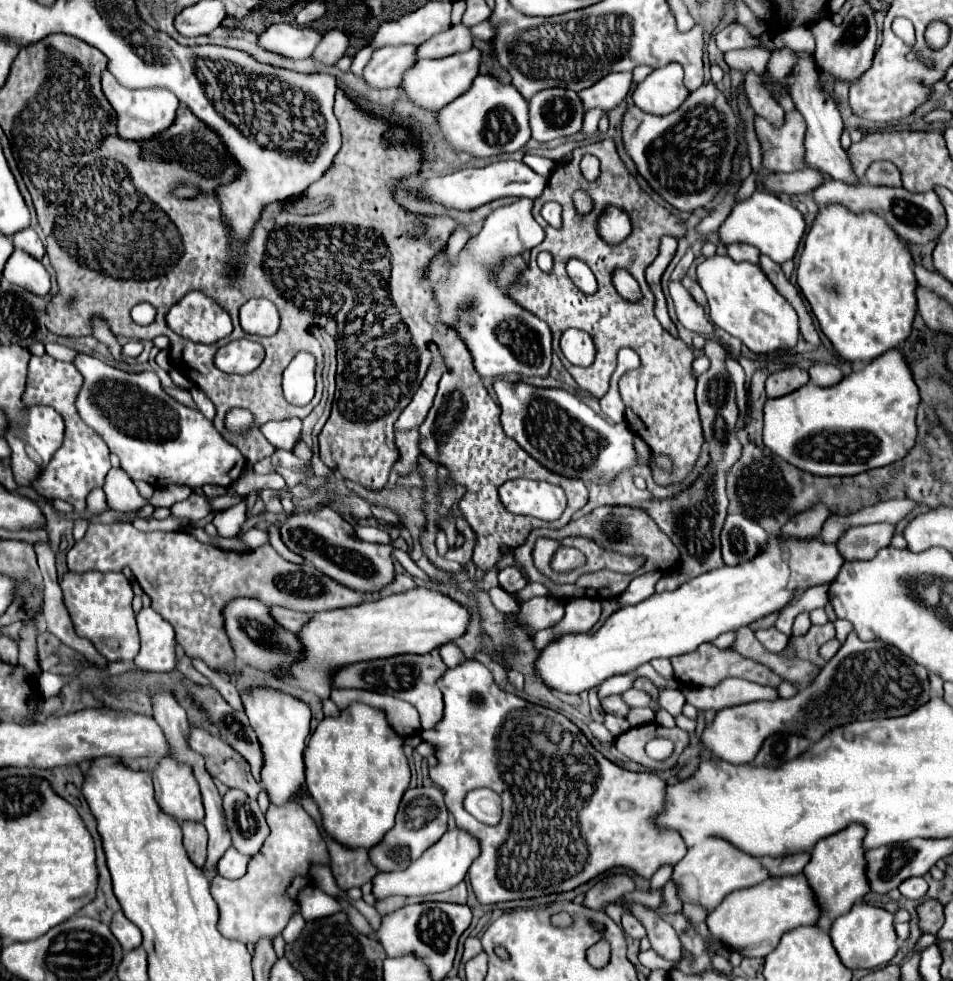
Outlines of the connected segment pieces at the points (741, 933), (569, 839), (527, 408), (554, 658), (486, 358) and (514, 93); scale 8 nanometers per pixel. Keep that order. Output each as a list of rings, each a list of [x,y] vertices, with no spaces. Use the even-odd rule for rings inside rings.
[[[804,874],[770,878],[752,888],[744,888],[728,894],[722,904],[708,914],[706,924],[714,940],[726,944],[732,950],[742,952],[750,958],[764,958],[780,942],[780,936],[786,930],[816,924],[822,914],[822,908],[816,900],[814,890],[808,886]]]
[[[464,660],[456,668],[446,670],[444,676],[438,680],[438,688],[444,696],[444,716],[438,722],[438,726],[434,726],[430,730],[422,730],[420,738],[422,738],[422,742],[428,742],[434,748],[434,756],[438,758],[438,764],[434,768],[430,768],[430,780],[440,790],[444,790],[444,802],[446,802],[448,810],[454,814],[456,826],[464,828],[470,834],[480,838],[482,854],[476,858],[476,862],[468,870],[470,884],[472,884],[474,894],[476,894],[480,904],[494,904],[504,902],[504,900],[520,900],[520,898],[538,898],[538,896],[546,896],[546,894],[566,892],[566,890],[572,890],[572,888],[588,882],[590,878],[594,878],[594,876],[598,876],[604,870],[614,868],[614,866],[626,866],[626,868],[636,870],[644,878],[650,878],[662,864],[676,864],[686,854],[686,844],[676,830],[668,830],[668,828],[664,830],[664,828],[654,824],[654,818],[658,818],[666,806],[666,782],[660,780],[656,774],[652,774],[652,772],[640,772],[640,774],[628,772],[628,770],[612,764],[586,740],[586,736],[580,732],[580,728],[576,728],[566,716],[562,716],[550,708],[536,706],[536,704],[532,704],[532,702],[528,702],[516,694],[502,690],[494,682],[492,672],[484,664],[480,664],[478,660]],[[474,788],[492,788],[502,798],[502,820],[496,826],[486,826],[464,810],[464,798]]]
[[[496,380],[494,390],[498,396],[498,404],[502,408],[500,422],[506,436],[514,438],[522,450],[526,450],[534,460],[538,460],[544,468],[548,468],[554,474],[566,476],[566,478],[578,478],[584,484],[610,484],[626,466],[632,466],[636,462],[638,454],[634,450],[634,434],[626,426],[626,422],[620,424],[608,424],[604,418],[600,418],[594,410],[590,410],[582,400],[572,396],[566,390],[560,388],[534,388],[528,384],[512,384],[506,380]]]
[[[820,534],[814,538],[808,538],[808,540],[790,538],[790,536],[784,536],[784,538],[774,536],[760,550],[760,554],[748,562],[738,562],[736,566],[722,566],[722,568],[710,570],[706,574],[690,578],[674,592],[654,594],[636,606],[622,606],[618,612],[614,612],[606,620],[606,624],[594,636],[566,634],[560,640],[548,644],[536,660],[536,668],[534,668],[536,676],[540,680],[544,680],[544,684],[548,688],[556,688],[566,694],[580,694],[584,690],[600,686],[610,676],[632,672],[640,664],[646,664],[654,658],[680,656],[680,654],[696,650],[702,642],[710,642],[724,632],[734,632],[742,626],[750,626],[752,622],[766,618],[766,616],[778,612],[780,608],[784,608],[798,590],[808,590],[812,586],[830,584],[836,578],[842,564],[844,564],[844,556],[838,554],[836,544],[822,542]]]
[[[520,198],[510,206],[496,208],[484,222],[480,234],[476,234],[452,268],[434,284],[434,296],[440,304],[440,320],[458,330],[462,340],[474,358],[474,366],[480,376],[496,378],[506,374],[520,376],[548,376],[552,364],[550,328],[540,318],[522,310],[512,302],[500,286],[490,278],[490,270],[506,256],[532,250],[544,240],[544,230],[532,218],[532,200]]]
[[[480,74],[468,92],[444,106],[438,114],[438,122],[456,150],[476,158],[516,152],[530,140],[528,102],[512,84],[502,84],[490,74]]]

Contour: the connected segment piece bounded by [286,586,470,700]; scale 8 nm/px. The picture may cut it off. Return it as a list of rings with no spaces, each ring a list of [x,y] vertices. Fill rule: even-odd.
[[[420,586],[386,596],[378,602],[316,612],[300,632],[304,658],[292,666],[292,676],[286,676],[286,682],[302,690],[310,690],[326,700],[330,698],[331,677],[336,668],[358,660],[390,658],[398,654],[428,654],[430,650],[436,650],[464,636],[468,624],[468,608],[450,596]]]

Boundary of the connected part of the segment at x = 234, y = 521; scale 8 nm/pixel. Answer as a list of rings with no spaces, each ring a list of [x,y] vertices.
[[[240,502],[234,508],[216,512],[212,524],[218,528],[220,536],[234,538],[234,536],[238,536],[242,532],[244,520],[246,520],[246,506],[244,506],[244,502]]]

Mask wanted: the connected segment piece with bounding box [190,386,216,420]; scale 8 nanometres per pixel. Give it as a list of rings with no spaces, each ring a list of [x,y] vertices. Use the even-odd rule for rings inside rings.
[[[196,386],[190,388],[190,394],[192,394],[198,410],[200,410],[208,420],[212,420],[212,418],[216,416],[216,410],[214,410],[214,404],[210,402],[210,398],[206,398],[206,394],[202,394],[202,390],[198,390]]]

